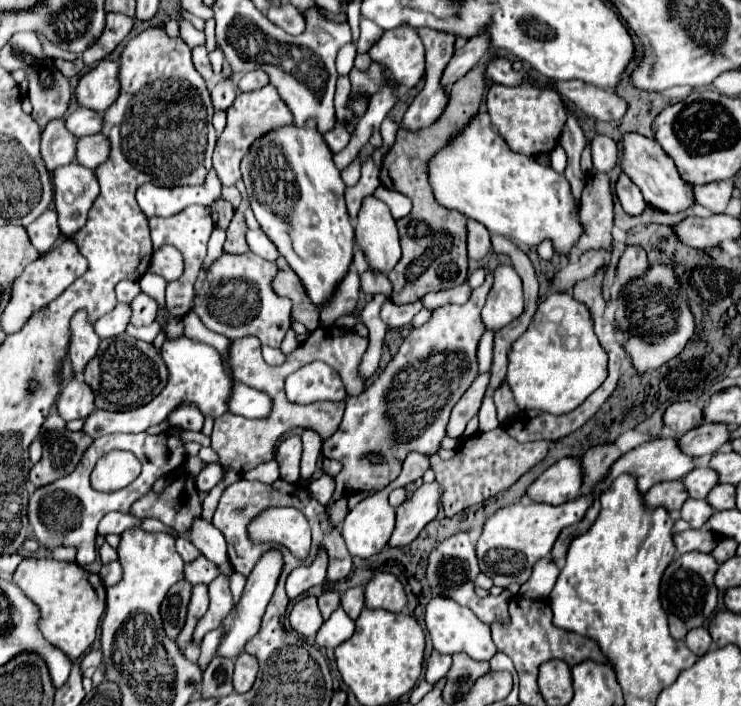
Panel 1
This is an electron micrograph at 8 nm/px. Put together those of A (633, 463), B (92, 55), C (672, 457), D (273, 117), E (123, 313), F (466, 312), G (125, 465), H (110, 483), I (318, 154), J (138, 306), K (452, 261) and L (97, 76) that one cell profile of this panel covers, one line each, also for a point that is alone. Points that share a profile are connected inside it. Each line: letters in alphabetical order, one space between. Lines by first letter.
A C
B
D
E
F
G H
I
J
K
L

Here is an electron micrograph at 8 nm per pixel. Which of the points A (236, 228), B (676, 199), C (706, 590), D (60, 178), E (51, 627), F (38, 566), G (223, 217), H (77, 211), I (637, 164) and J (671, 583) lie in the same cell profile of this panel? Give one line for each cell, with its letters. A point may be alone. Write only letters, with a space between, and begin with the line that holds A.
A
B I
C J
D H
E F
G

